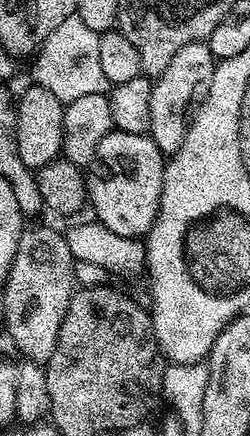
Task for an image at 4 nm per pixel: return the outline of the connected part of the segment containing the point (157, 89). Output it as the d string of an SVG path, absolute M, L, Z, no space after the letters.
M207 43L187 44L170 58L170 66L155 77L150 94L150 126L147 135L165 154L176 152L188 132L190 117L194 109L204 103L214 78L218 61L213 56Z

